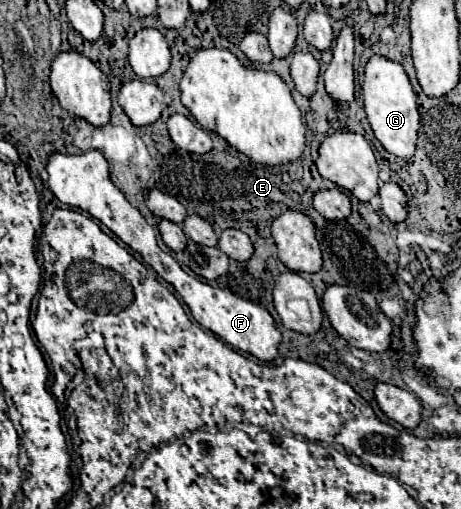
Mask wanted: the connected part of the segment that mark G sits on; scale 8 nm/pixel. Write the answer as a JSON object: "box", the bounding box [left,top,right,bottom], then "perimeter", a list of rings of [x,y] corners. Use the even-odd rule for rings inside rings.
{"box":[361,55,421,159],"perimeter":[[[373,55],[365,67],[365,79],[361,89],[363,89],[365,113],[375,137],[389,153],[405,159],[411,157],[415,153],[415,141],[421,117],[417,111],[417,95],[409,83],[403,65],[381,55]]]}

